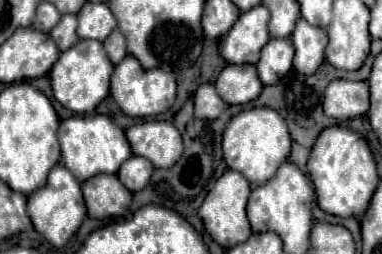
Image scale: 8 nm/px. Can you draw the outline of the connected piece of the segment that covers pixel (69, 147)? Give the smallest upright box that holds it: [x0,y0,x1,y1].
[57,114,131,182]

